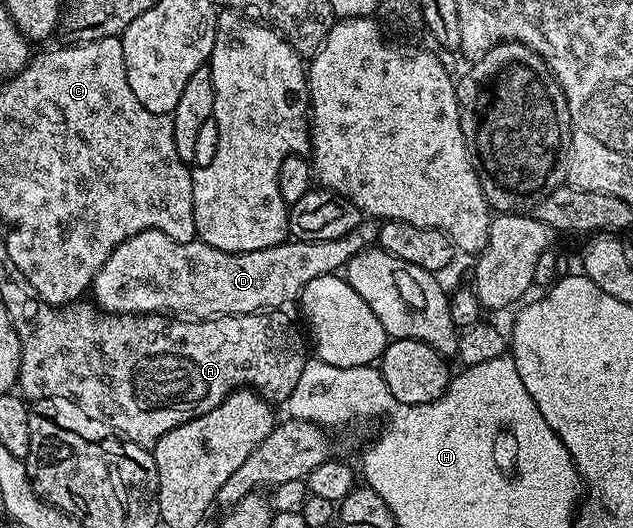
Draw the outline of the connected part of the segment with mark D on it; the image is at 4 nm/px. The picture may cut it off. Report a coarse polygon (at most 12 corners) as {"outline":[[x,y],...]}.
{"outline":[[147,229],[102,263],[105,313],[207,319],[283,310],[377,244],[227,253]]}

